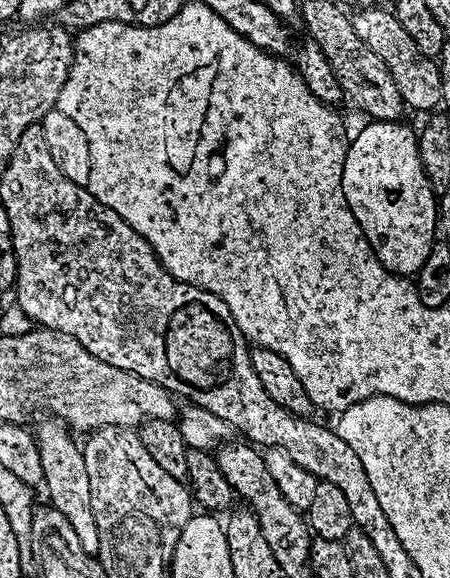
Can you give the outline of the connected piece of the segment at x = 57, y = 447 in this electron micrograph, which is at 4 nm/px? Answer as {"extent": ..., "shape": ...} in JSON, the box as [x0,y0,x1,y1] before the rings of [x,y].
{"extent":[36,418,100,556],"shape":[[[46,418],[39,428],[36,428],[40,466],[44,466],[44,488],[50,491],[49,503],[72,525],[76,535],[89,556],[98,555],[100,534],[96,530],[96,518],[92,514],[92,498],[88,490],[88,466],[84,466],[82,448],[73,440],[71,429],[56,418]]]}

